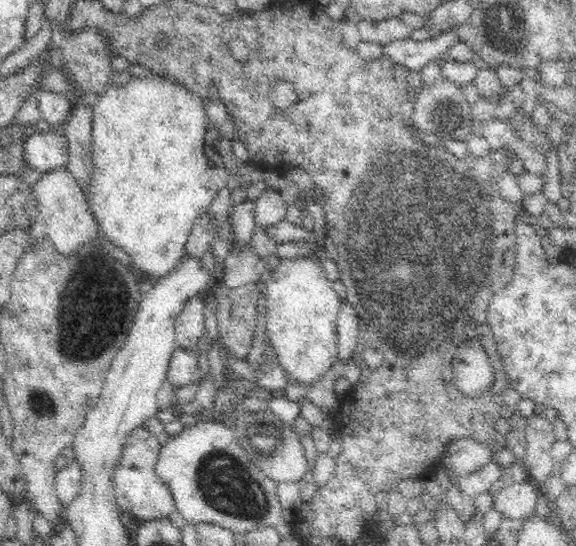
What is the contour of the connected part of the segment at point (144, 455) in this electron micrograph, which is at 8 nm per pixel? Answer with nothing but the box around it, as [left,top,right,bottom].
[112,426,176,522]

